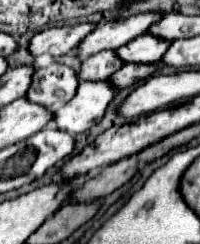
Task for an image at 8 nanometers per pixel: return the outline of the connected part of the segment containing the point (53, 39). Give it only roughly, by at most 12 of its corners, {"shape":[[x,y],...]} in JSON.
{"shape":[[96,24],[42,30],[30,40],[32,56],[54,58],[78,50]]}

